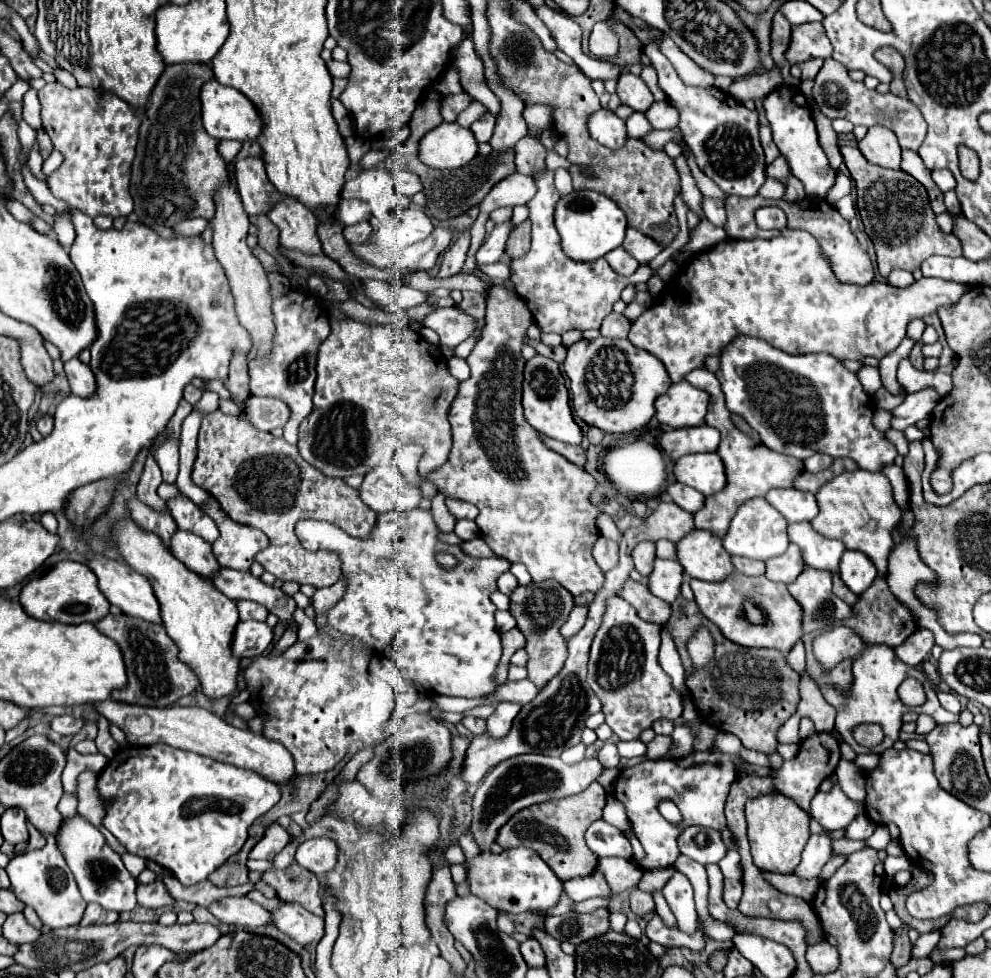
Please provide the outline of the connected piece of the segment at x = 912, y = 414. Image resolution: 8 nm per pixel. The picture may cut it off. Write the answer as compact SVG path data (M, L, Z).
M934 387L920 389L916 393L908 393L900 407L892 411L892 429L904 431L910 423L918 423L922 419L930 419L936 403L940 401L940 395Z

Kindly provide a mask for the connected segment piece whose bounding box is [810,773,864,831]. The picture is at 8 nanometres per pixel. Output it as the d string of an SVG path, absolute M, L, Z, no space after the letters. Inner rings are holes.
M832 774L830 779L833 782L832 791L822 793L818 791L816 797L812 799L810 805L810 815L826 829L826 831L836 831L848 827L852 819L864 813L864 803L852 801L838 785L836 774Z

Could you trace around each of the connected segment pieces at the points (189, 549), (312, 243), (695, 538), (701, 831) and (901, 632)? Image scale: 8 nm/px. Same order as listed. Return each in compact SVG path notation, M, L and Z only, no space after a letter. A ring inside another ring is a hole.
M176 529L176 535L170 539L170 551L192 571L198 575L212 579L212 575L218 571L218 561L212 555L212 545L204 541L202 537L194 535L192 531Z
M284 199L272 207L268 219L280 229L280 245L306 255L324 255L316 237L316 219L296 199Z
M696 529L676 547L678 561L690 577L702 581L724 581L734 571L730 553L722 547L722 539L710 531Z
M688 827L678 837L678 843L680 843L680 853L692 857L702 865L718 863L726 855L722 833L710 827Z
M886 575L878 577L872 587L868 587L860 599L852 605L852 617L840 621L844 625L848 625L850 629L854 629L860 637L864 637L868 643L886 643L890 647L898 647L900 643L904 643L914 631L916 631L916 621L912 619L912 613L908 611L908 607L904 607L904 603L900 603L888 583L886 583Z

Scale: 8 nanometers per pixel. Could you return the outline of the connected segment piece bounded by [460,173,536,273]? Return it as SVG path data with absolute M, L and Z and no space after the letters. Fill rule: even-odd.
M512 173L506 179L502 179L500 183L496 183L496 187L492 187L492 191L480 203L480 215L472 225L472 243L470 243L470 249L466 253L466 261L464 261L464 267L460 269L460 273L472 273L476 269L474 253L482 245L482 239L478 239L478 237L484 237L484 223L488 221L488 213L498 207L526 205L534 193L536 193L534 179L530 179L528 175L522 175L522 173Z

